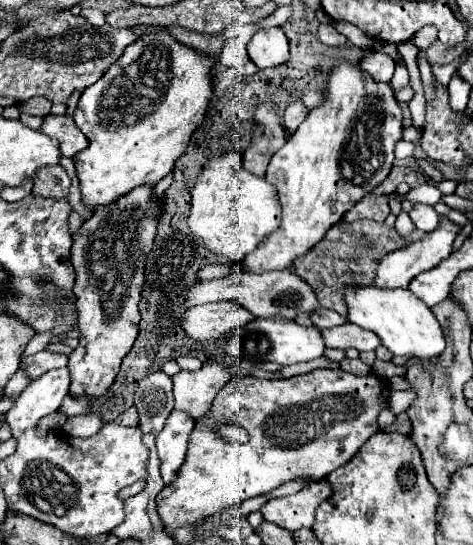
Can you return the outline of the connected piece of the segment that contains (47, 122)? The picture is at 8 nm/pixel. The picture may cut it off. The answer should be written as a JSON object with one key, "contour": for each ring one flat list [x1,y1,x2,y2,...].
{"contour":[[57,115,43,117,41,133,55,137,59,141,59,151,63,157,73,157,75,153,83,151,89,145,85,135,77,129,75,121,65,115,63,117,57,117]]}

